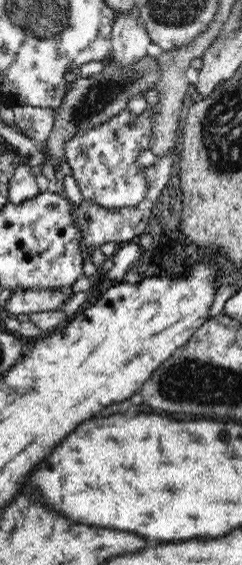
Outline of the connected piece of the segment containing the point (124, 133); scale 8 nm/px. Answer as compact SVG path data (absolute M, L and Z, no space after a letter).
M149 106L142 110L144 113L138 117L131 116L128 111L124 110L108 122L100 124L94 129L83 131L68 142L64 142L67 162L72 167L72 175L81 190L82 198L94 201L108 209L114 209L136 206L146 196L148 183L143 175L144 167L136 163L136 160L138 160L138 154L149 148L149 140L152 136L152 110L149 109Z

